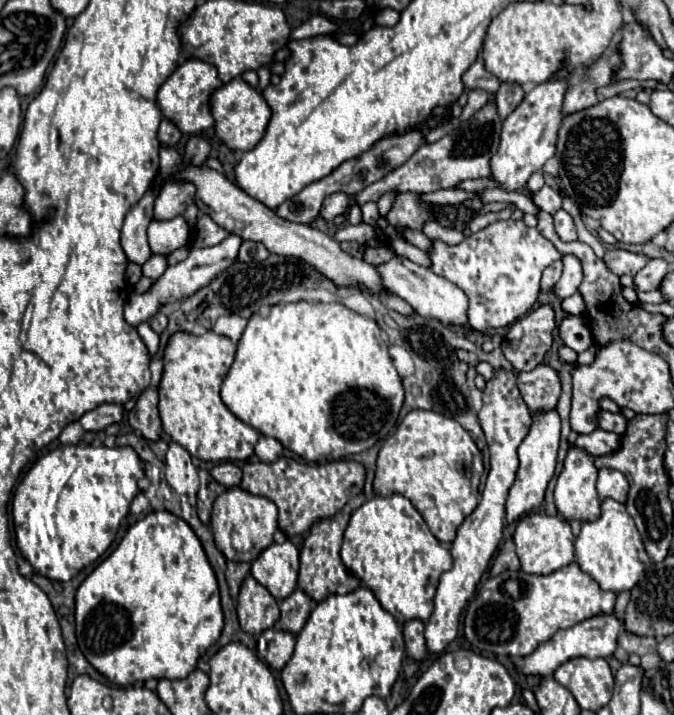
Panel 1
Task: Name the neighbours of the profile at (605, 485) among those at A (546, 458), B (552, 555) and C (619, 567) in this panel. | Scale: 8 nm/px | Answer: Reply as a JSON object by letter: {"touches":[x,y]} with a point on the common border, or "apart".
{"A":"apart","B":"apart","C":{"touches":[613,499]}}

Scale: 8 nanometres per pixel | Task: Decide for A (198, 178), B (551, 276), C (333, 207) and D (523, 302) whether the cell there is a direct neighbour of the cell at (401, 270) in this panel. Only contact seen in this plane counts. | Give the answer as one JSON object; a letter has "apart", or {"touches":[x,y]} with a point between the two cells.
{"A":{"touches":[382,279]},"B":"apart","C":"apart","D":{"touches":[459,289]}}

